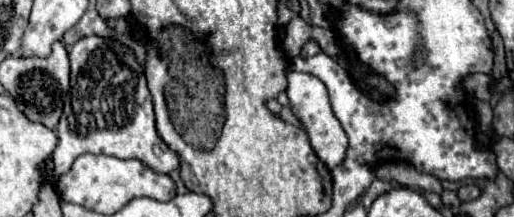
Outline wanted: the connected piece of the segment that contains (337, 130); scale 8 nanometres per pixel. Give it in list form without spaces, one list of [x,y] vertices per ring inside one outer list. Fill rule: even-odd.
[[[289,71],[287,73],[287,95],[291,99],[291,105],[295,109],[295,115],[303,121],[305,131],[309,135],[309,141],[317,153],[317,157],[329,167],[337,167],[345,159],[347,151],[347,135],[341,127],[341,123],[335,119],[331,105],[329,105],[329,95],[327,87],[311,73],[299,73],[299,71]]]

